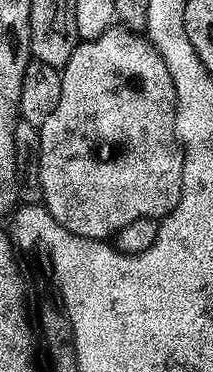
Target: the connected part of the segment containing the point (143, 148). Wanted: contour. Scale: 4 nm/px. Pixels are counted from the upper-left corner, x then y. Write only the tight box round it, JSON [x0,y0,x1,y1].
[38,26,183,241]

